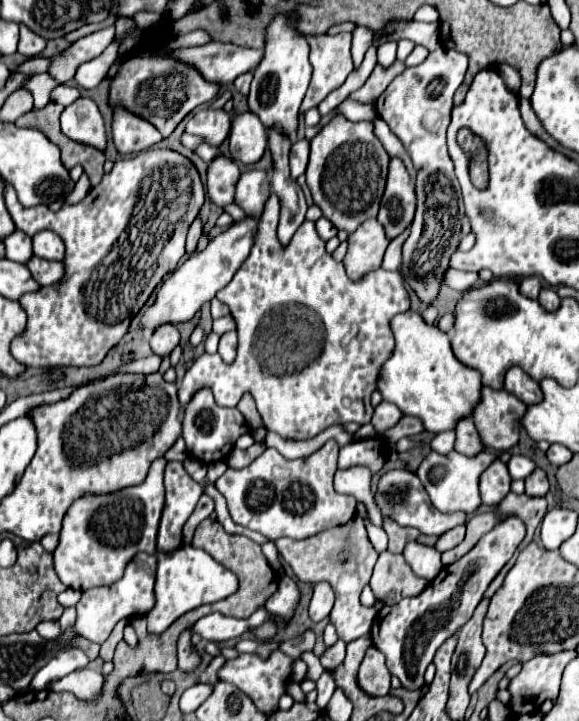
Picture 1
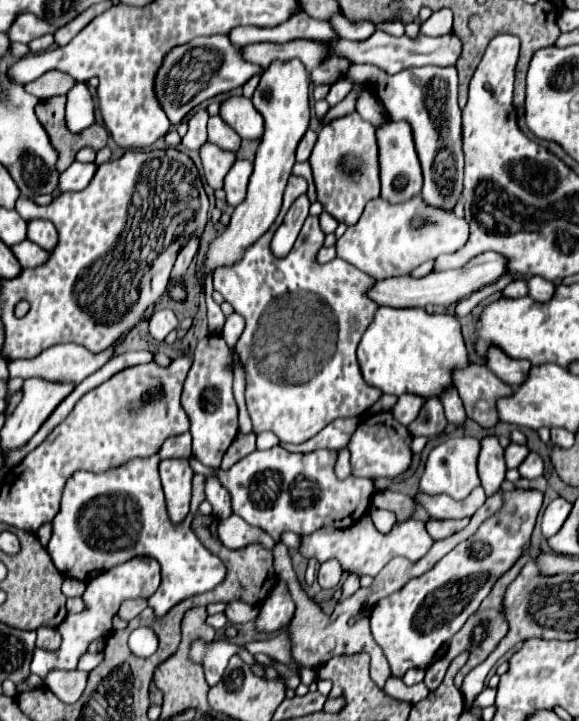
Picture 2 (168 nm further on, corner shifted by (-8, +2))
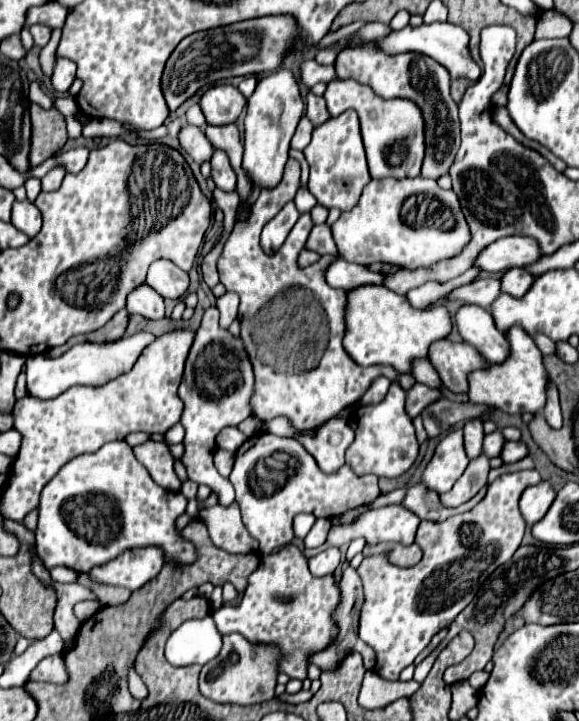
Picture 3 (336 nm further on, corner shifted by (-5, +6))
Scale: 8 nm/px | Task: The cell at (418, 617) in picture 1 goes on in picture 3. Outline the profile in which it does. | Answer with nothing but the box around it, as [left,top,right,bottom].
[356,469,540,681]

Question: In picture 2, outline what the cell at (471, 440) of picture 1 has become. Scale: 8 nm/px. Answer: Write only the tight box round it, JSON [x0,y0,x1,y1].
[441,389,467,427]

